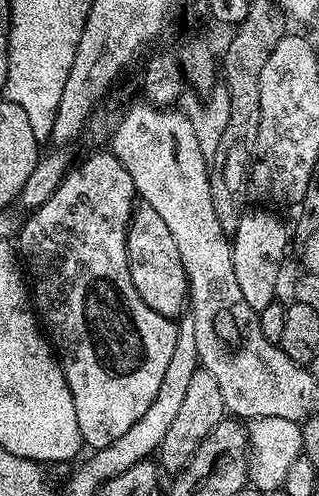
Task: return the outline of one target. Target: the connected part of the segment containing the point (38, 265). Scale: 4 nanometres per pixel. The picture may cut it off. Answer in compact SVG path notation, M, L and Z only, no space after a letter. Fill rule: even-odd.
M111 150L92 152L77 168L76 165L69 167L58 190L54 190L54 194L50 194L50 198L46 202L42 202L42 206L29 215L32 217L28 221L23 221L18 232L18 239L20 238L18 252L26 265L27 275L30 277L30 292L34 297L34 307L55 351L58 353L60 368L64 371L64 377L70 386L70 394L74 398L74 414L78 414L78 430L82 434L85 445L92 450L110 446L110 442L118 442L118 438L122 438L122 434L126 434L126 430L130 430L130 426L134 426L134 422L138 422L138 418L142 418L142 414L146 414L146 410L150 410L150 402L154 402L154 398L158 398L162 377L166 375L166 365L170 362L170 357L174 355L177 325L169 317L158 314L158 310L150 310L150 306L146 306L146 302L142 302L138 290L134 290L134 282L130 278L128 226L132 222L134 211L132 200L136 199L134 182L130 178L126 166L122 166L122 162L118 162L115 154Z

